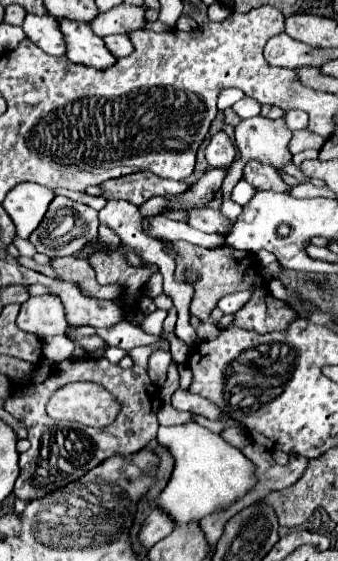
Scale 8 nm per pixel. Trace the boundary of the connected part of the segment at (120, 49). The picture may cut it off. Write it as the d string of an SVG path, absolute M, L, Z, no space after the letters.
M108 35L108 37L104 37L104 43L114 57L126 57L132 51L132 43L130 43L128 35Z

